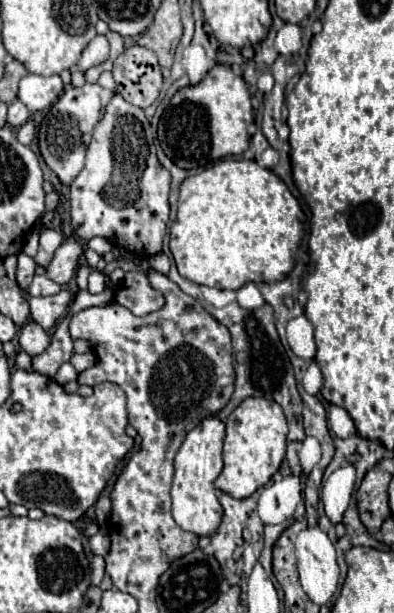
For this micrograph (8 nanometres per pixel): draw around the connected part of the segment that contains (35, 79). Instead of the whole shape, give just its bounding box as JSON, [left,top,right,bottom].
[18,75,62,111]

